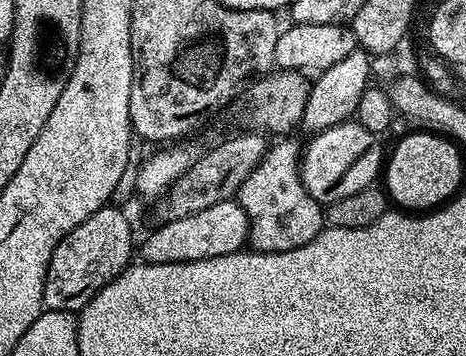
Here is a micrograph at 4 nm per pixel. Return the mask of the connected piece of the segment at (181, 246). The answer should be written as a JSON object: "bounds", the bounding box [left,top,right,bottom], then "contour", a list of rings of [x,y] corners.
{"bounds":[140,200,250,264],"contour":[[[227,200],[225,202],[217,202],[212,204],[212,208],[204,208],[204,212],[192,212],[192,216],[184,216],[180,220],[172,220],[171,222],[164,222],[155,225],[155,230],[147,236],[146,239],[141,239],[140,242],[140,254],[142,250],[142,256],[140,256],[142,262],[151,262],[152,264],[176,264],[177,262],[191,262],[192,260],[208,260],[212,256],[228,256],[229,254],[235,254],[237,250],[243,249],[247,245],[250,237],[250,221],[248,220],[246,213],[241,205],[236,200]]]}

